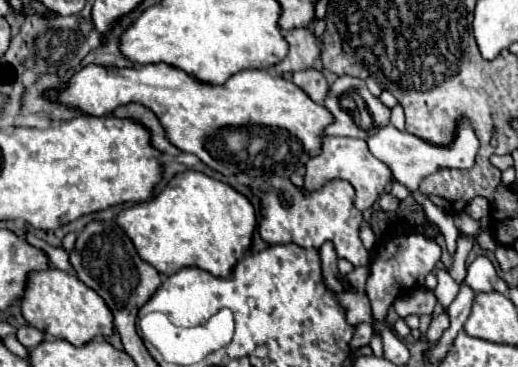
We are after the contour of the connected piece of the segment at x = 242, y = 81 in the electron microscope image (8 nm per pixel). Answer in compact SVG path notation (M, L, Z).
M90 64L82 68L70 80L70 86L60 94L50 92L50 98L58 98L60 102L90 112L92 116L106 116L110 110L122 104L138 102L150 108L166 130L166 138L182 152L196 154L206 166L212 170L230 176L230 174L246 174L252 178L258 176L282 176L282 174L298 174L306 166L310 158L322 152L322 136L324 128L334 122L334 116L322 106L316 104L300 86L284 78L272 78L266 70L242 70L226 84L214 86L198 82L186 72L172 68L168 64L148 64L134 68L104 68Z

